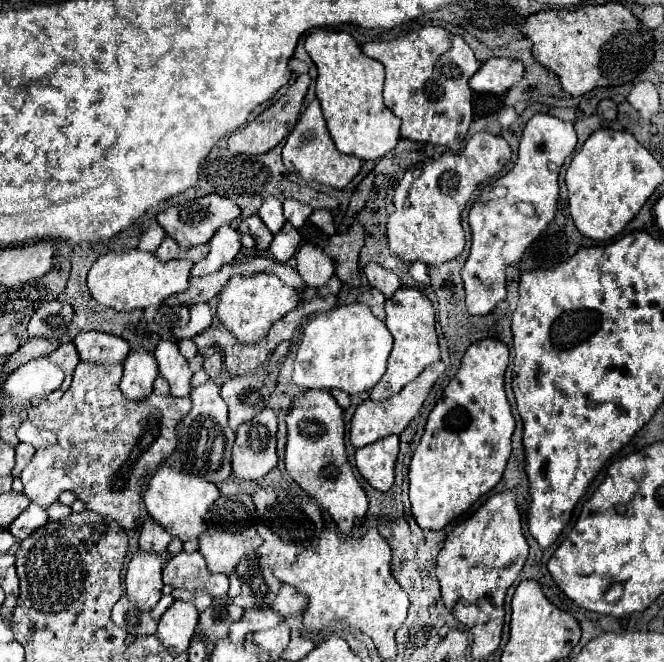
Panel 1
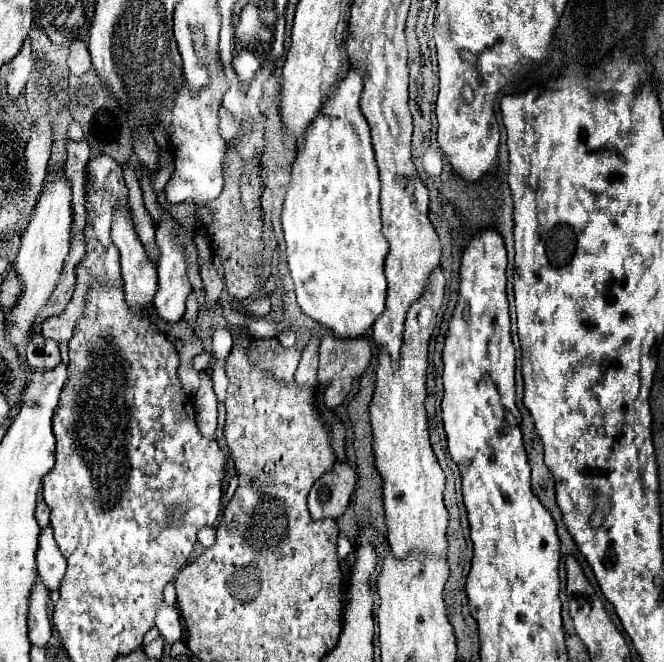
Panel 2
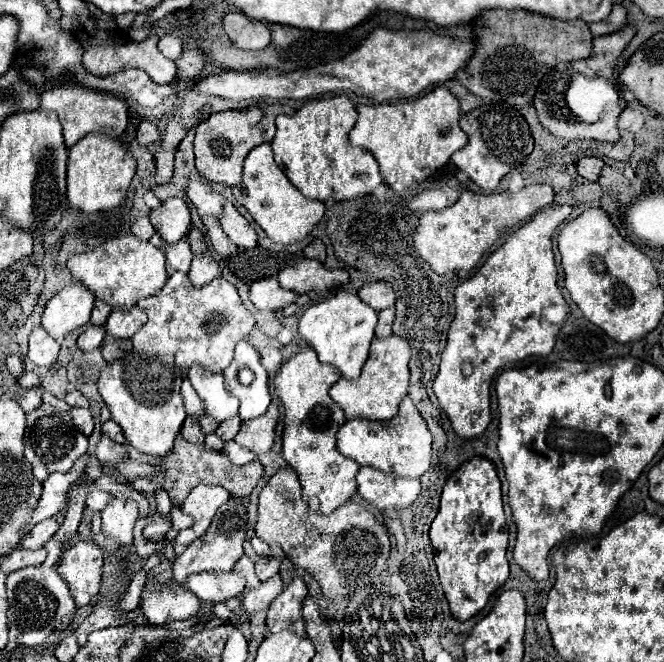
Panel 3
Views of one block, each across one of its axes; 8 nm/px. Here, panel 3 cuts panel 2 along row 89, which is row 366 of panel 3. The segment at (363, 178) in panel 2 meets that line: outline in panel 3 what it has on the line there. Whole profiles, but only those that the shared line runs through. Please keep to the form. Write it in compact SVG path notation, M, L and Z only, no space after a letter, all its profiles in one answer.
M338 292L336 296L310 306L298 322L298 332L308 342L308 346L318 352L322 364L336 366L344 378L358 378L368 358L370 342L374 340L376 322L378 314L354 292Z

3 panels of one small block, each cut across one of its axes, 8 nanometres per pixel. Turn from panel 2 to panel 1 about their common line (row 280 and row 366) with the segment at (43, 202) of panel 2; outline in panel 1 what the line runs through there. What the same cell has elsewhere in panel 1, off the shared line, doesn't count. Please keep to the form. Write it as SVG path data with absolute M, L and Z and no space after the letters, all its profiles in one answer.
M42 356L14 370L6 378L2 390L14 404L24 404L32 400L44 400L50 392L60 388L62 380L64 372Z

